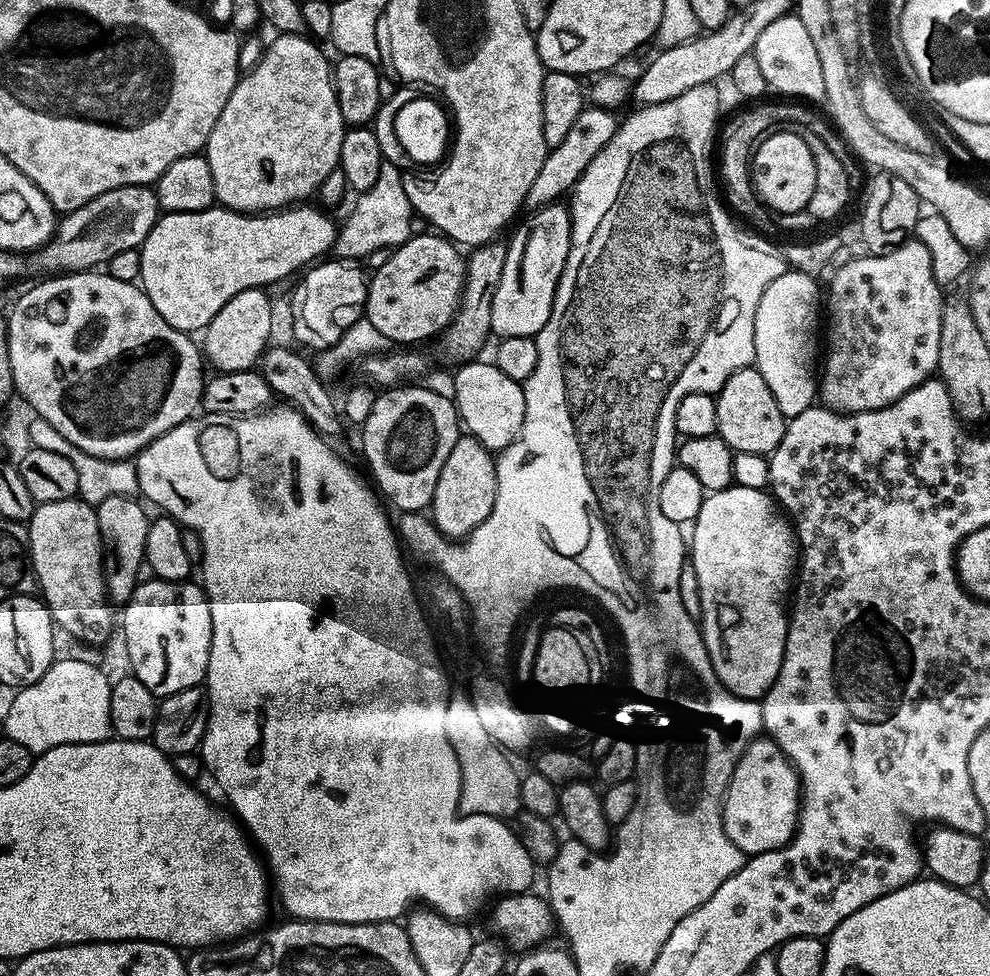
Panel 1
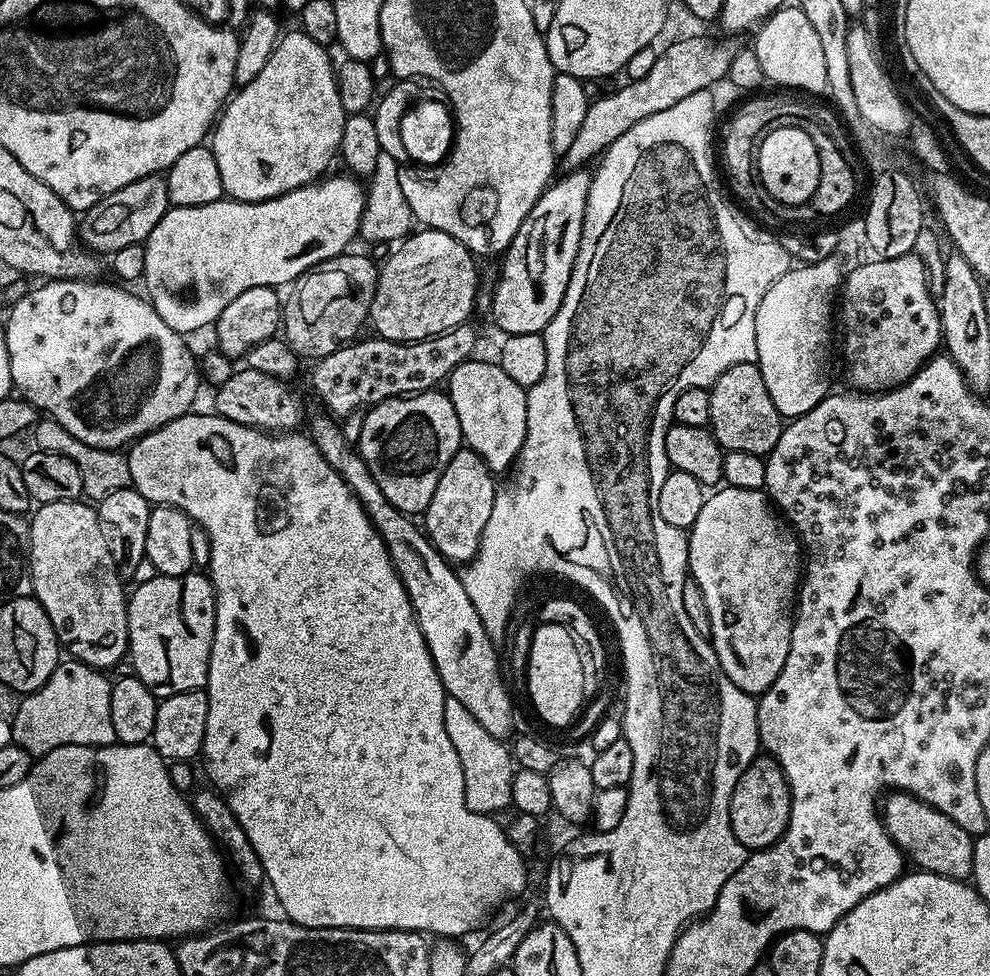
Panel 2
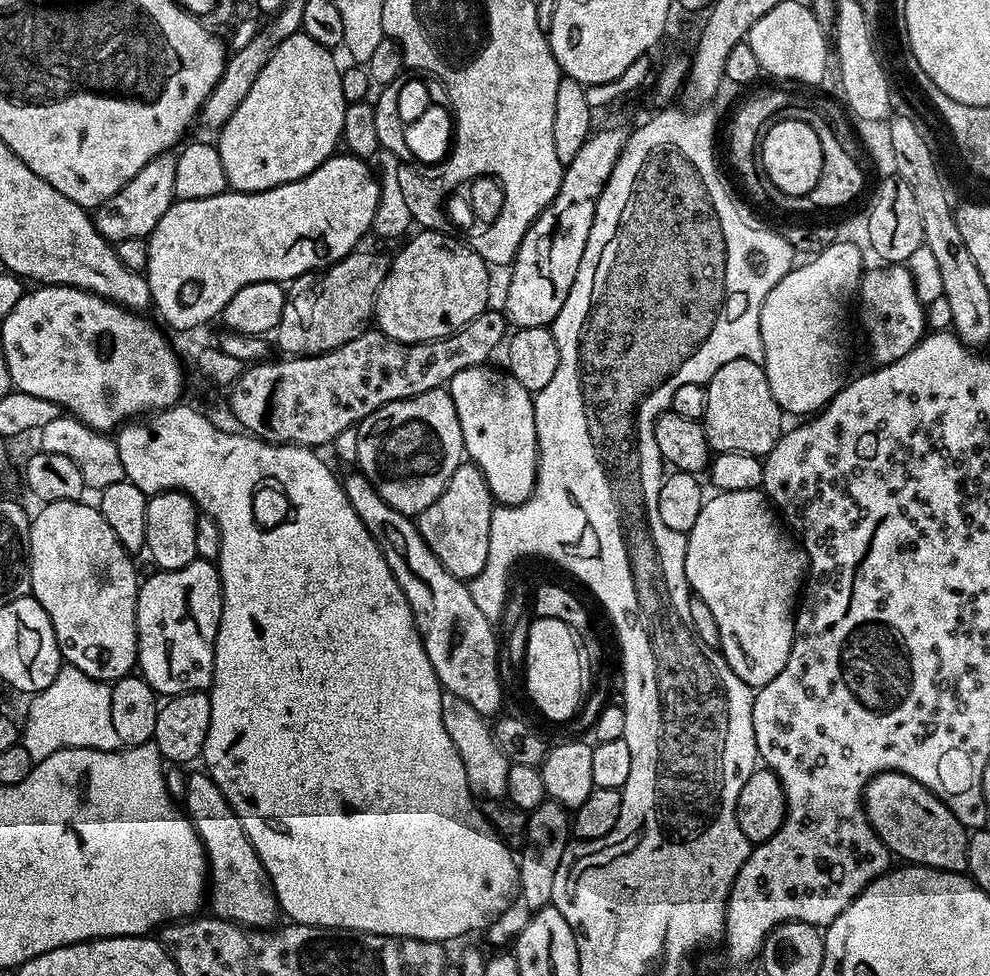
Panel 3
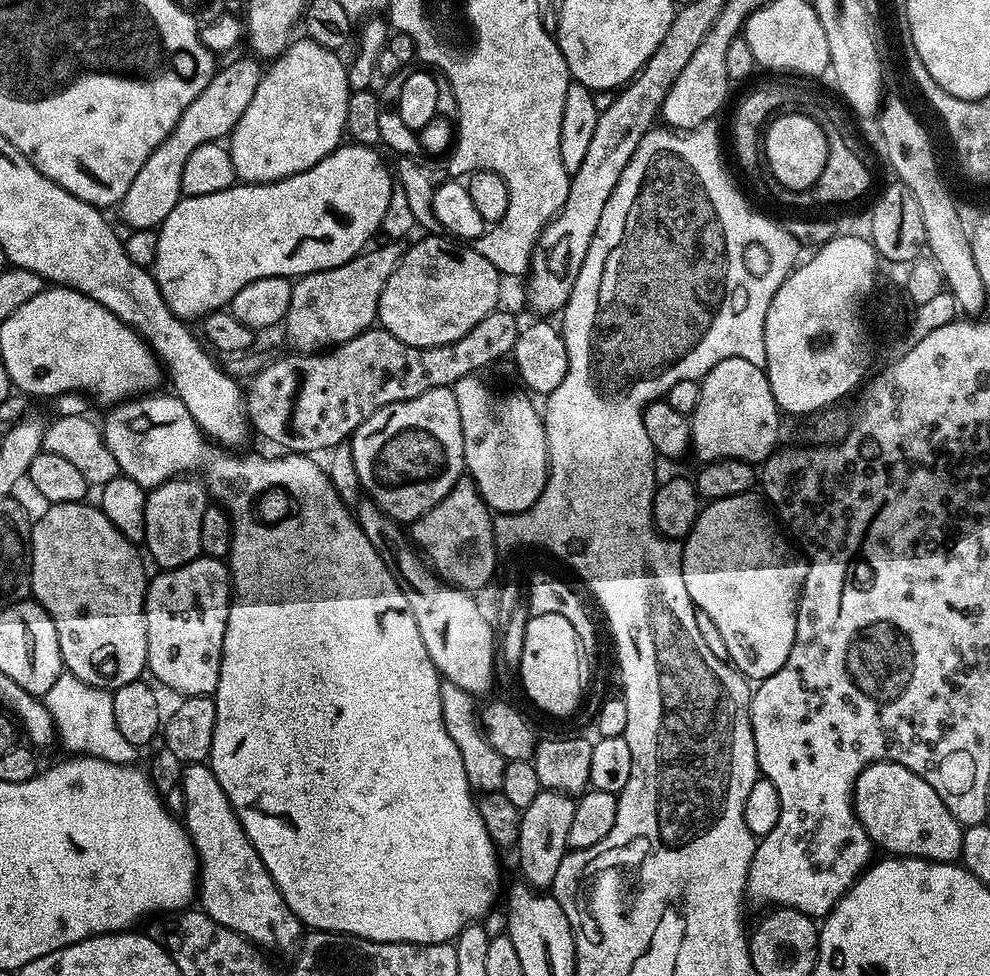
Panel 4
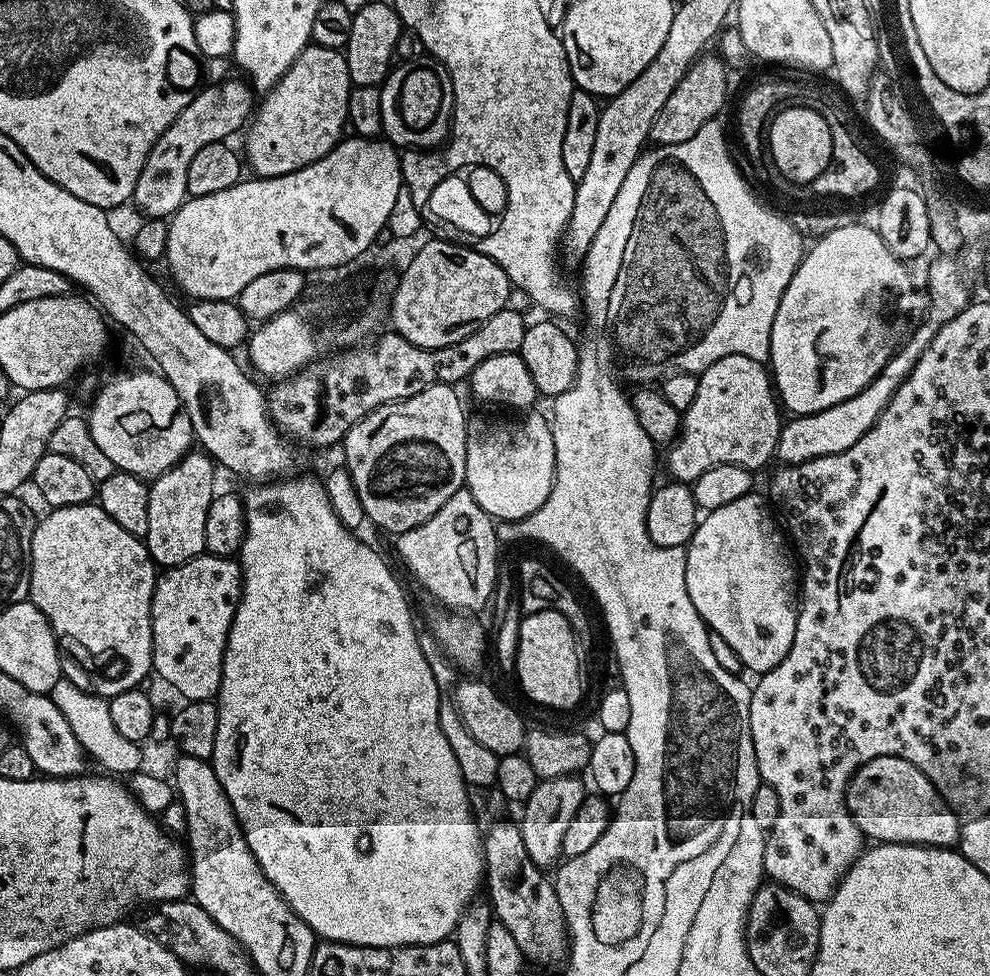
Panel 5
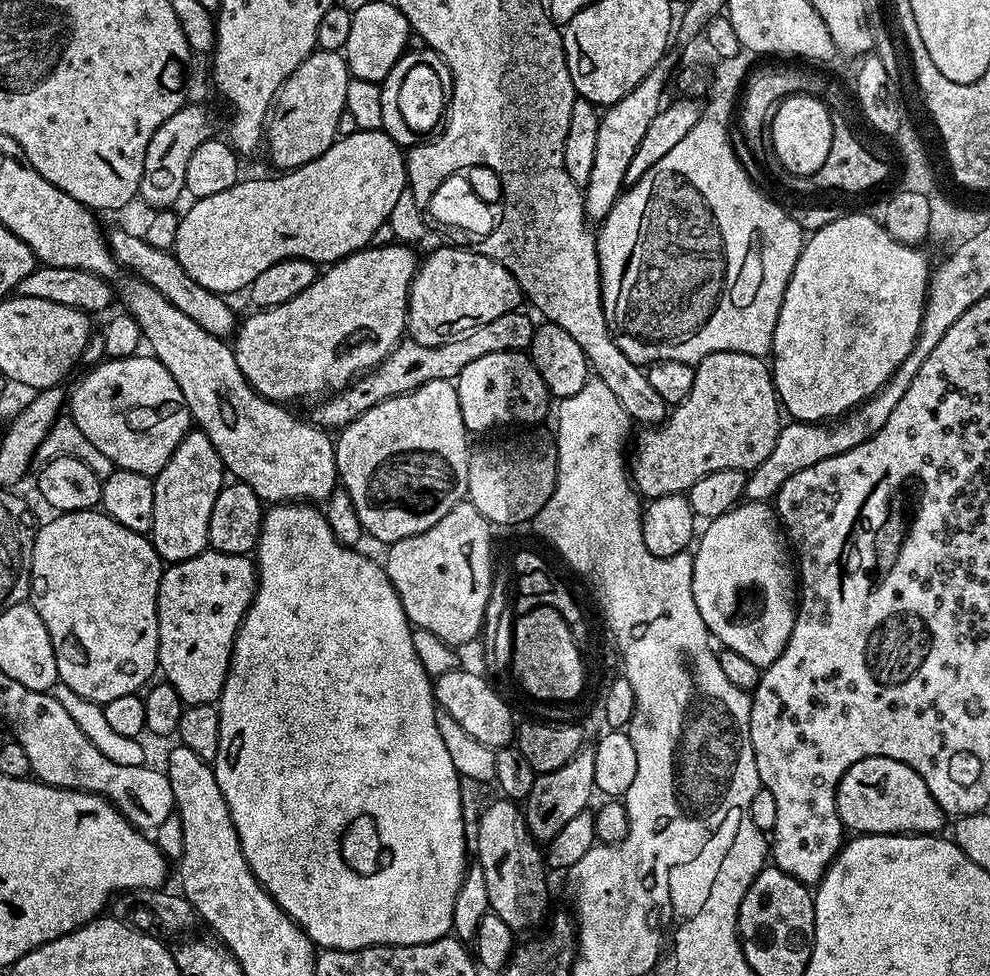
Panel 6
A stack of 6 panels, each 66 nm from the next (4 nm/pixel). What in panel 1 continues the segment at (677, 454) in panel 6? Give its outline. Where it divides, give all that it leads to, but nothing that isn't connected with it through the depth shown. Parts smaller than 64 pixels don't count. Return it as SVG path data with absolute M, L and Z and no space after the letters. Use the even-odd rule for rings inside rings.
M754 366L738 370L715 393L718 410L718 435L732 447L733 453L753 452L759 456L771 454L782 442L782 434L786 427L786 417L778 410L778 402L774 402L774 394L770 394L770 386L766 386L766 378Z

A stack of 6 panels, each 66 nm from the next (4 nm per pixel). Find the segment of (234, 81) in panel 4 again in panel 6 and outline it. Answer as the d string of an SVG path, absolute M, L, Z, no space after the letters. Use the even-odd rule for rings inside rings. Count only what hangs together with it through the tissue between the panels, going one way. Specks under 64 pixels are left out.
M192 102L185 103L183 108L177 110L173 116L166 118L166 122L162 122L162 126L158 126L158 130L154 130L154 138L150 138L150 146L146 146L146 158L144 159L144 169L142 170L142 178L140 179L139 199L145 200L152 210L168 210L173 207L179 196L184 192L184 183L186 182L186 165L190 163L194 150L198 150L198 146L202 146L202 142L213 139L212 120L208 117L208 112L204 108Z

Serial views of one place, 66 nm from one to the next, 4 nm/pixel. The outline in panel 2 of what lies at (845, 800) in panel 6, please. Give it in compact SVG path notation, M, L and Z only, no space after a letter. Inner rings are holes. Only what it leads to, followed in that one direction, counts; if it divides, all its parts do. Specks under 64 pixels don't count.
M893 791L882 800L882 819L884 829L909 861L912 860L917 869L942 874L946 878L967 881L972 875L974 866L974 837L958 822L954 822L946 814L942 814L934 806L918 802L908 792Z

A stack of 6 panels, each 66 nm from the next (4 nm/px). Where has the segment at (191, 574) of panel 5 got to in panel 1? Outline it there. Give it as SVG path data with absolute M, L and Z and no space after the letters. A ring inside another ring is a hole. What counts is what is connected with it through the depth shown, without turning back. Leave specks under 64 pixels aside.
M148 578L137 583L136 593L123 605L124 612L124 648L128 651L128 660L132 663L131 675L146 686L158 698L178 694L178 690L195 688L205 683L210 662L210 642L212 641L212 623L208 596L199 583L177 582Z

